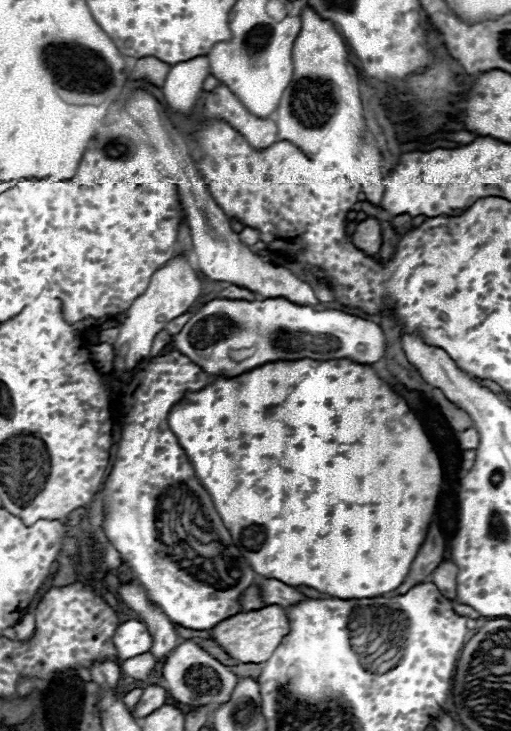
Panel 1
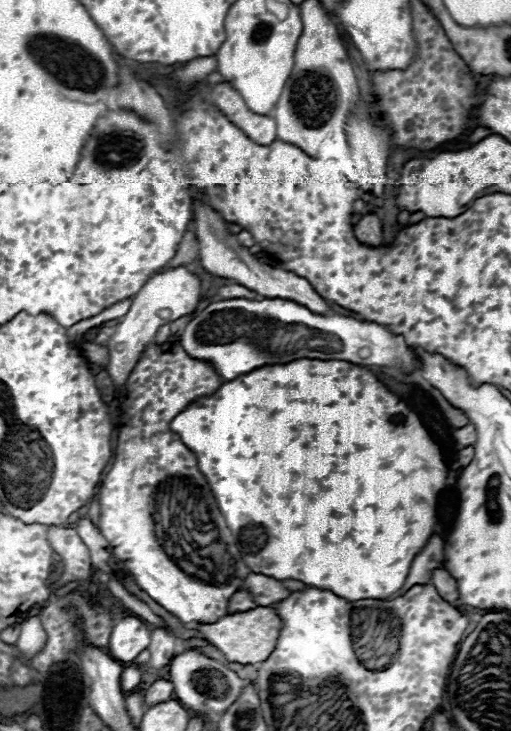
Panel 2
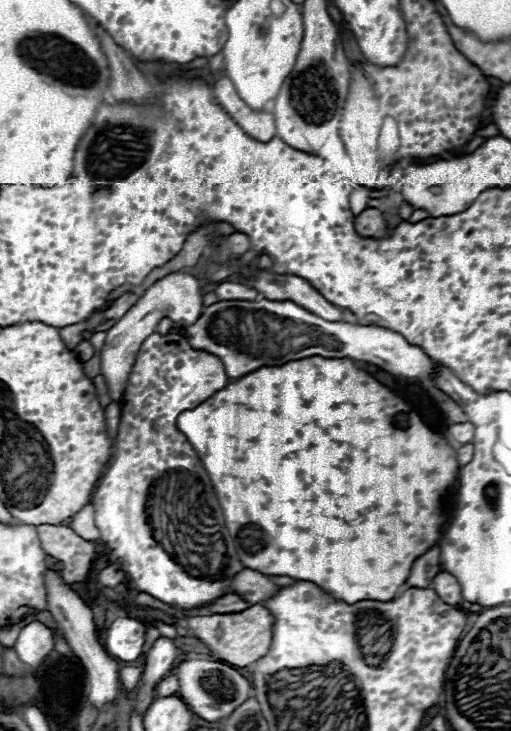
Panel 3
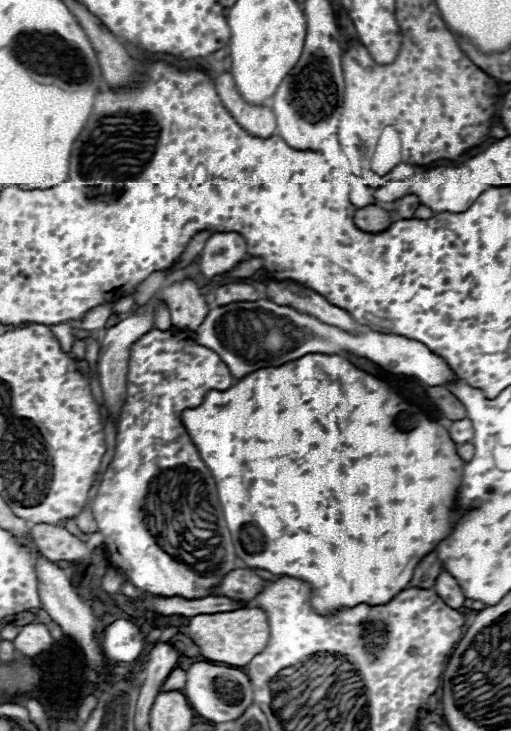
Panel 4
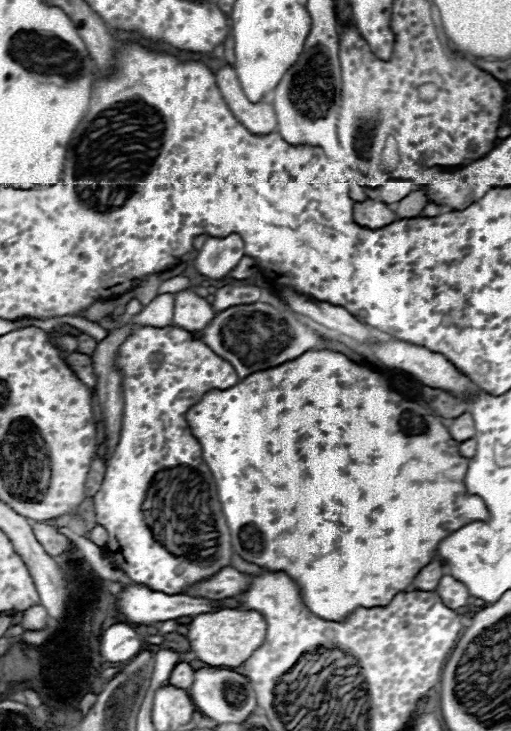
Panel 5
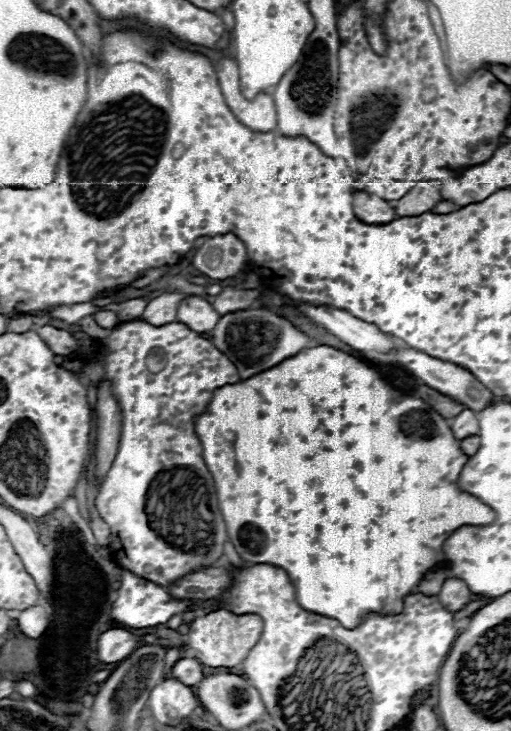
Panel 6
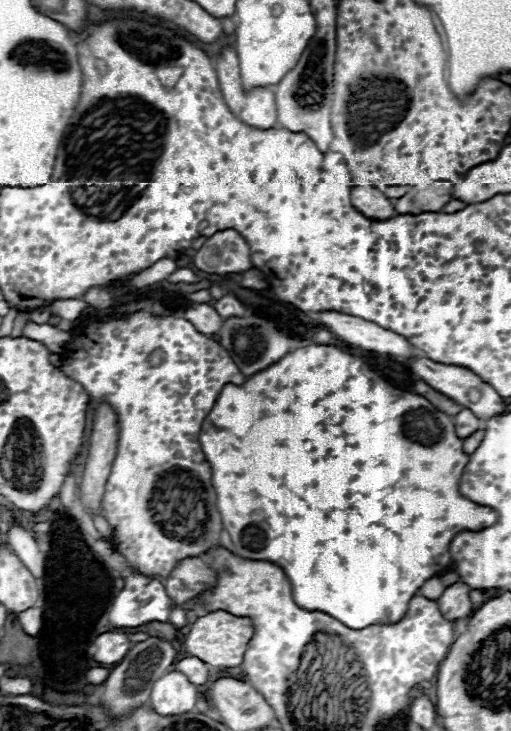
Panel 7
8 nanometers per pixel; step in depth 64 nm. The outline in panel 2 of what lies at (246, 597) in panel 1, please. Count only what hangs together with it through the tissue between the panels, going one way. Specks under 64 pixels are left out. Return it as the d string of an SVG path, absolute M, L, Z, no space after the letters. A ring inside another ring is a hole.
M238 590L236 594L232 594L232 598L228 600L228 612L234 614L234 612L246 612L250 608L254 608L254 600L250 596L250 592L246 590Z

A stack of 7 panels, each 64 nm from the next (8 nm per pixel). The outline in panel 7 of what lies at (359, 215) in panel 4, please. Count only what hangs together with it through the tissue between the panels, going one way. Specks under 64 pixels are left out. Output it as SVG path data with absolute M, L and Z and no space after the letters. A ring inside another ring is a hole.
M354 186L352 188L352 206L360 210L366 218L372 218L372 220L388 220L396 216L392 202L386 196L382 196L382 192L376 188Z

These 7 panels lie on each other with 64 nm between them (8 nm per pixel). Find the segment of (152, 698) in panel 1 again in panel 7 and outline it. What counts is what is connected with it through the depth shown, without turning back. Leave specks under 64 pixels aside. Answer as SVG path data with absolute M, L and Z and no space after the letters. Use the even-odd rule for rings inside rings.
M184 658L184 660L176 662L176 670L184 672L188 676L188 680L196 686L200 686L208 680L208 664L204 664L198 658Z

